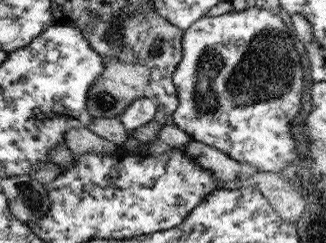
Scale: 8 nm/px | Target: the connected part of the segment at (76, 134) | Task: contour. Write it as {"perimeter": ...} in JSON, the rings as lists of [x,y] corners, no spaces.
{"perimeter":[[[72,128],[64,136],[65,144],[75,156],[82,156],[86,152],[98,152],[98,154],[110,154],[119,151],[119,147],[98,135],[94,135],[87,128]]]}

